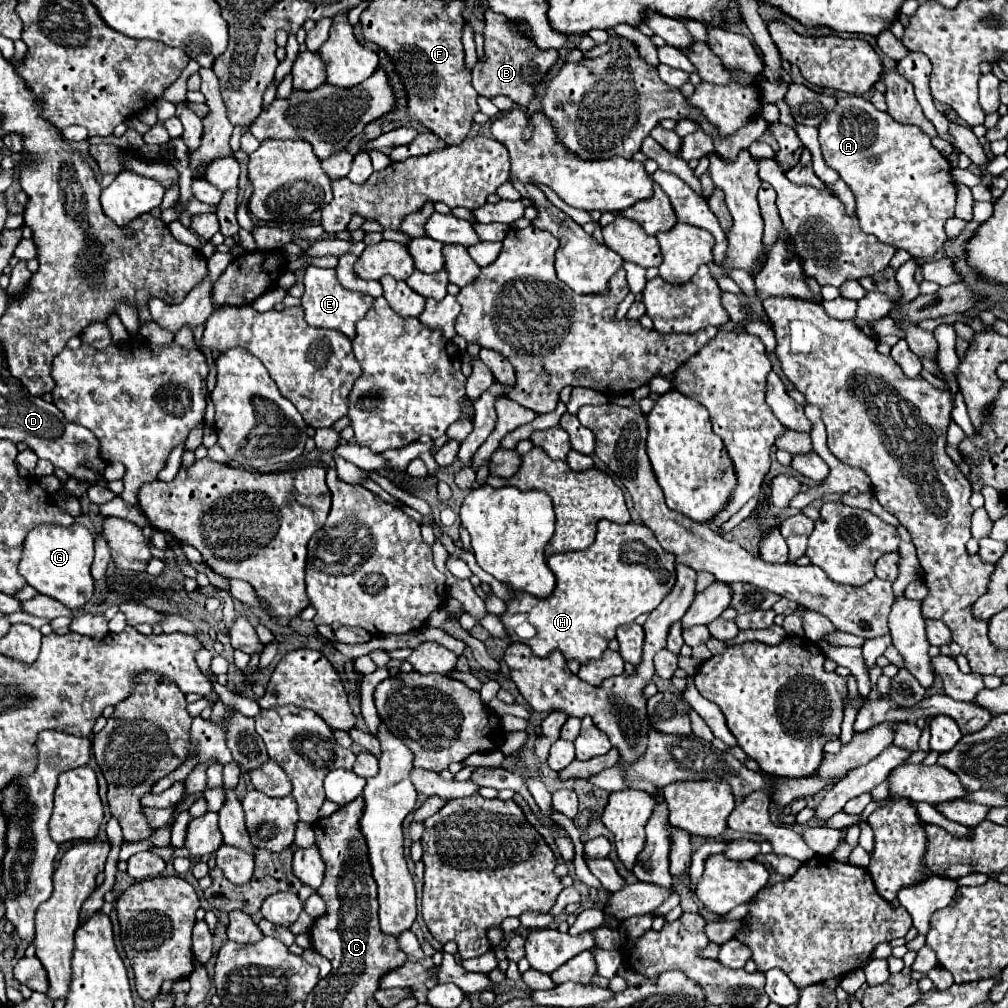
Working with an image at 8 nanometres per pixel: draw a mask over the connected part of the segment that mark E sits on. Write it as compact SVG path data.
M308 266L306 276L304 276L304 286L306 286L306 290L304 290L304 296L302 296L302 308L306 312L306 322L310 326L340 330L348 338L356 336L356 322L362 320L366 316L366 312L370 310L370 306L374 304L374 298L370 298L366 294L360 294L360 292L346 290L338 282L336 270Z

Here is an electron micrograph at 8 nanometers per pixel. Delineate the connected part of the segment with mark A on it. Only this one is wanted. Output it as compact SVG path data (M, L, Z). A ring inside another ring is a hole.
M864 96L840 98L838 106L828 112L826 120L820 124L818 130L826 164L840 174L840 178L852 188L856 196L860 228L866 234L874 234L884 244L904 248L906 252L910 252L910 256L934 256L948 240L944 232L944 222L954 216L956 182L950 172L950 162L932 146L932 140L924 136L918 126L898 124L888 112L880 112Z

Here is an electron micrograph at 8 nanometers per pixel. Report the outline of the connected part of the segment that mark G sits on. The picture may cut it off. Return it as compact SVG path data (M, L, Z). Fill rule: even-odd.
M42 524L26 536L18 572L40 594L46 594L62 602L66 608L74 610L82 608L92 598L94 590L94 580L90 576L92 558L94 558L94 536L90 534L88 528L80 524L72 524L68 528Z

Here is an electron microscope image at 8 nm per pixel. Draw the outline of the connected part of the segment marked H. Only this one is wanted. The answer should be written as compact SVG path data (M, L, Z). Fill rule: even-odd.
M600 520L598 536L592 546L584 550L552 554L548 558L548 564L556 576L556 590L552 592L552 596L546 600L538 600L530 594L524 593L524 598L520 594L518 600L508 604L506 614L502 614L502 622L508 634L512 636L512 640L514 640L514 628L522 622L530 622L536 628L536 636L526 640L526 644L532 648L536 656L542 658L550 654L554 648L558 648L568 660L576 658L580 664L600 658L602 652L608 648L608 642L616 636L616 628L634 622L640 614L652 612L676 582L674 556L662 550L656 536L644 524L636 524L636 522L614 524L610 520Z

